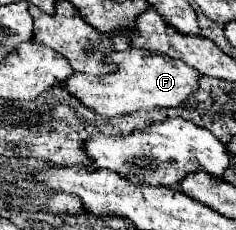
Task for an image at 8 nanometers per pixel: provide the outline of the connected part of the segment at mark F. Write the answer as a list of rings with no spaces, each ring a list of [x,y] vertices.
[[[130,46],[124,52],[114,52],[114,56],[110,56],[110,64],[118,66],[114,74],[90,76],[74,72],[74,76],[70,76],[70,80],[66,80],[62,86],[66,86],[66,90],[78,100],[86,102],[88,108],[94,108],[98,114],[108,118],[150,108],[176,108],[184,104],[190,94],[198,92],[200,72],[166,54],[154,54],[150,50],[138,50]]]

